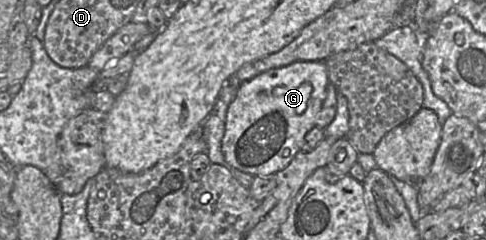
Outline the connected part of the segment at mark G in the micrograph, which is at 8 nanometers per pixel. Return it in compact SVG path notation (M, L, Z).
M297 61L269 69L240 83L226 113L225 132L221 142L221 151L227 165L253 176L268 176L284 170L301 150L306 133L315 126L326 98L328 83L324 61Z

